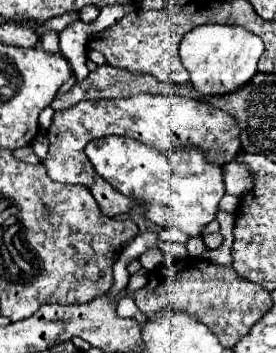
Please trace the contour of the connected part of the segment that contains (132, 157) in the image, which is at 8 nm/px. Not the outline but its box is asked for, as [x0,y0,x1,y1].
[86,136,226,236]

